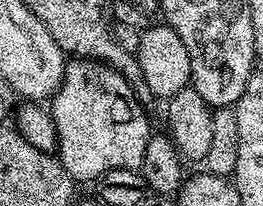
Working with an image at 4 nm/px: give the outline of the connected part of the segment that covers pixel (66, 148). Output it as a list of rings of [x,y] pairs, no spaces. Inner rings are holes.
[[[75,58],[68,63],[61,86],[49,101],[49,111],[59,135],[57,159],[72,180],[95,182],[109,170],[142,169],[145,146],[153,135],[153,128],[147,121],[146,110],[135,97],[135,91],[133,85],[117,69],[110,68],[100,60]]]

